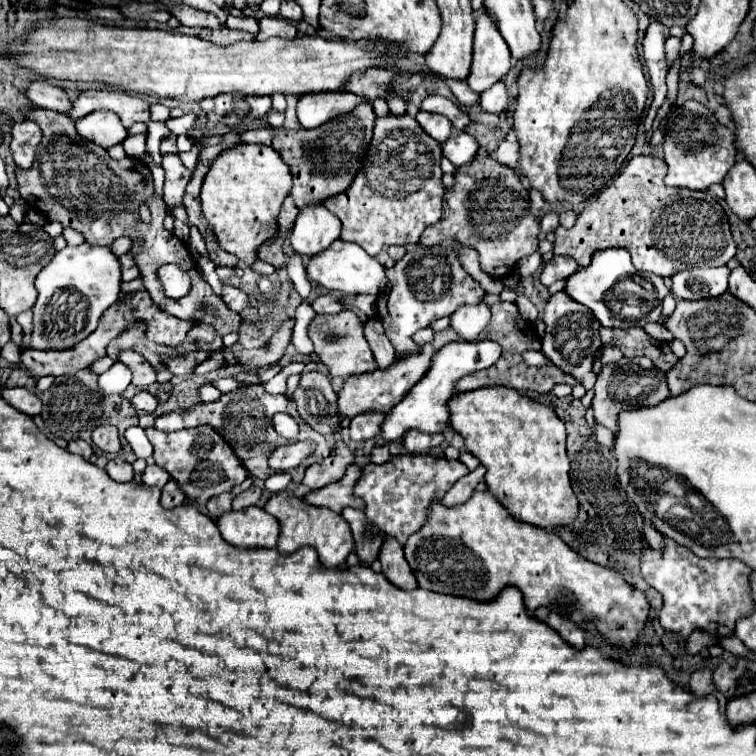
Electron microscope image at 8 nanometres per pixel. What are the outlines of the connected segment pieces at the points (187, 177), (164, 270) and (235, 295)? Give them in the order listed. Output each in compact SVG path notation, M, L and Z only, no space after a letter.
M165 155L163 157L163 169L165 169L165 187L163 187L163 201L169 207L183 205L185 187L191 181L191 171L181 163L179 155Z
M163 265L159 269L159 281L169 299L181 299L189 291L189 275L177 265Z
M229 285L223 287L223 301L225 301L227 307L229 307L231 311L235 311L235 313L243 313L243 311L249 309L249 305L251 305L247 293L243 293L241 289L229 287Z

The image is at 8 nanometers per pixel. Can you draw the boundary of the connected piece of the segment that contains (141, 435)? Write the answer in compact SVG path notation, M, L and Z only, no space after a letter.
M139 425L129 427L129 429L125 431L125 439L127 439L129 447L133 449L133 453L135 453L137 457L147 459L147 457L153 453L153 447L151 447L151 443L149 443L143 427L139 427Z

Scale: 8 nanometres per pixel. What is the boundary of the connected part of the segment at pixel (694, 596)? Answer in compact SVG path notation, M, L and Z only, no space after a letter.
M665 539L663 553L651 549L643 553L641 573L663 595L661 627L679 639L687 639L695 629L705 629L711 635L733 635L735 621L755 609L749 589L751 569L739 559L701 559L689 553L689 549L681 549Z

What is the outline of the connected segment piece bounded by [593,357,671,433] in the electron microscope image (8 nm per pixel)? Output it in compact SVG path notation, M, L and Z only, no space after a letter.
M623 357L619 363L609 363L603 365L599 375L597 375L597 383L595 383L595 397L593 397L593 411L595 411L595 419L605 425L607 429L611 429L613 433L617 431L615 423L617 423L617 413L621 409L635 409L635 407L649 407L649 405L657 405L661 403L665 397L669 397L669 389L667 389L667 381L665 381L665 373L661 373L661 369L657 369L653 365L653 361L649 361L647 357L641 359L627 359Z

